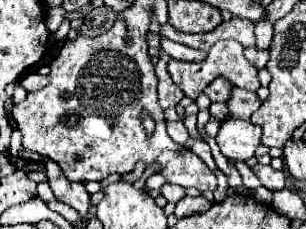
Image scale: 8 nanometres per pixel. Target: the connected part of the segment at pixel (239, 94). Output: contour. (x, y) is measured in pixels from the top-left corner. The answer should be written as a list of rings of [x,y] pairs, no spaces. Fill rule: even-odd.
[[[234,88],[232,90],[232,98],[228,100],[230,114],[234,118],[244,118],[244,120],[250,118],[260,106],[262,106],[262,100],[258,98],[258,94],[242,90],[242,88]]]

